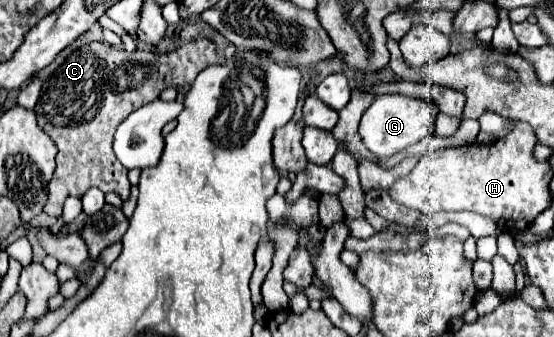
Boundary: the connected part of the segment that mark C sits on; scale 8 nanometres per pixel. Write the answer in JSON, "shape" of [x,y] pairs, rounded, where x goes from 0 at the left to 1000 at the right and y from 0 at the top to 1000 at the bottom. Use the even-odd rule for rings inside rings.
{"shape":[[[356,110],[305,157],[255,145],[233,157],[186,122],[164,122],[161,134],[139,128],[132,151],[117,139],[88,199],[67,217],[78,234],[78,276],[63,312],[67,365],[103,430],[103,496],[85,549],[88,573],[78,626],[106,644],[114,596],[125,579],[150,585],[161,555],[179,555],[186,573],[204,567],[229,596],[236,567],[229,501],[215,490],[200,442],[208,383],[233,335],[287,294],[294,264],[345,252],[359,211],[399,187],[406,175],[374,110]]]}

